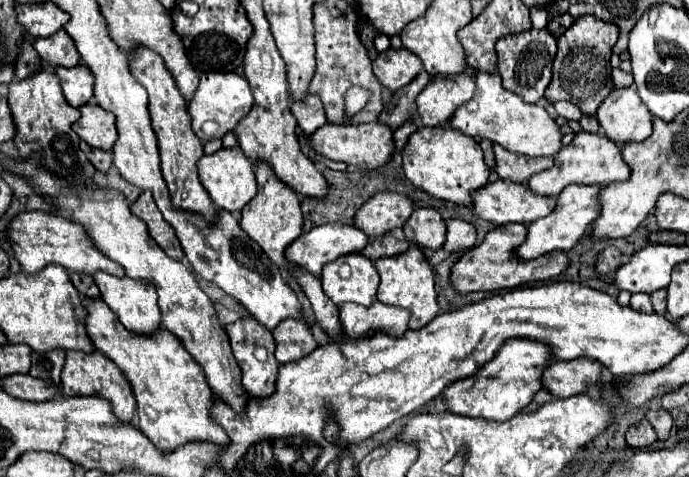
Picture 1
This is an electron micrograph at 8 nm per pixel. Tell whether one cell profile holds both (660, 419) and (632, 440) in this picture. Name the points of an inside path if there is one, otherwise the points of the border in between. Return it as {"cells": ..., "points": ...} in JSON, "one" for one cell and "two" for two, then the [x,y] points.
{"cells":"two","points":[[643,416],[646,417],[646,419],[649,420],[649,422],[651,423],[651,426],[653,426],[654,431],[657,433],[659,443]]}

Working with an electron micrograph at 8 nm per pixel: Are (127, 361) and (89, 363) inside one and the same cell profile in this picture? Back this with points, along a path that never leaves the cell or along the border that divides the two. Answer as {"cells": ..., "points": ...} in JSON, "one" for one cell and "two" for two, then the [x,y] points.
{"cells":"two","points":[[94,349],[99,350],[107,358],[113,360],[125,373],[125,376],[127,376],[136,400],[135,418]]}

